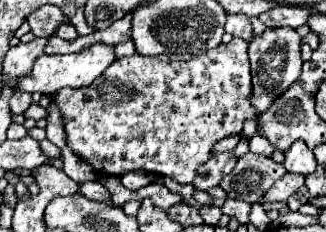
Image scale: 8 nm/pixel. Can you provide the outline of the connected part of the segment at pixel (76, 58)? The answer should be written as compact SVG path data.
M95 42L87 48L83 48L81 52L75 54L65 54L65 56L47 56L43 54L41 58L37 58L33 72L25 78L21 78L19 82L19 90L23 92L41 92L41 94L57 94L61 88L69 86L69 88L81 88L81 86L91 86L95 78L99 78L107 66L111 66L115 62L115 48Z

